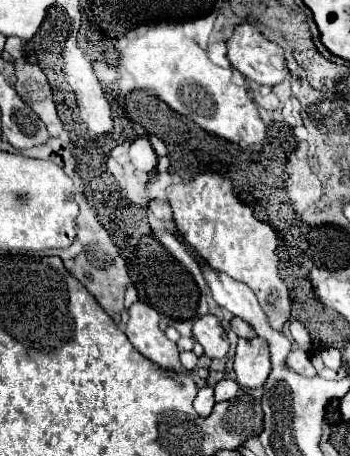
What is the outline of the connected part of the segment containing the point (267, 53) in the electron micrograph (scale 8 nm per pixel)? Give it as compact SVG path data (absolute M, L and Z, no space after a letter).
M242 22L240 26L236 26L234 34L226 42L226 48L228 48L226 58L230 60L232 68L242 72L244 78L250 82L256 82L260 86L276 86L290 74L286 66L286 58L284 58L284 48L278 42L268 40L260 32L256 22Z

